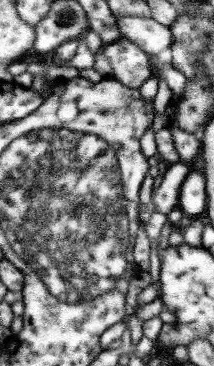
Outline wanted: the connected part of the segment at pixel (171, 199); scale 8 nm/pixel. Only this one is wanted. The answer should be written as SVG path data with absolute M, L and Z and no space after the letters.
M184 161L170 164L163 182L154 194L155 205L152 209L168 214L174 211L174 207L180 206L184 184L191 174L190 165Z

